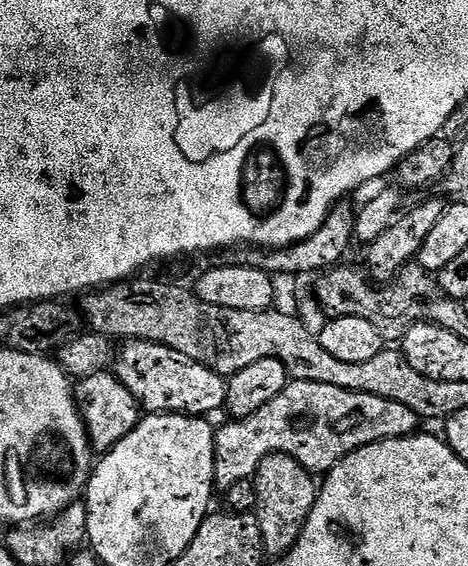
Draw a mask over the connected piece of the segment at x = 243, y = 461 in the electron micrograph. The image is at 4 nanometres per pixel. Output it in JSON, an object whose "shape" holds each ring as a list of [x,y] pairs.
{"shape":[[[296,380],[286,385],[265,407],[261,407],[261,411],[228,422],[228,425],[224,429],[220,428],[215,435],[215,484],[223,491],[233,487],[233,483],[252,480],[270,453],[284,453],[287,457],[297,459],[311,473],[325,475],[338,461],[345,459],[345,455],[361,447],[369,447],[369,443],[410,437],[421,425],[421,419],[416,413],[402,403],[393,403],[393,399],[345,391],[341,387],[329,387],[329,383]]]}

